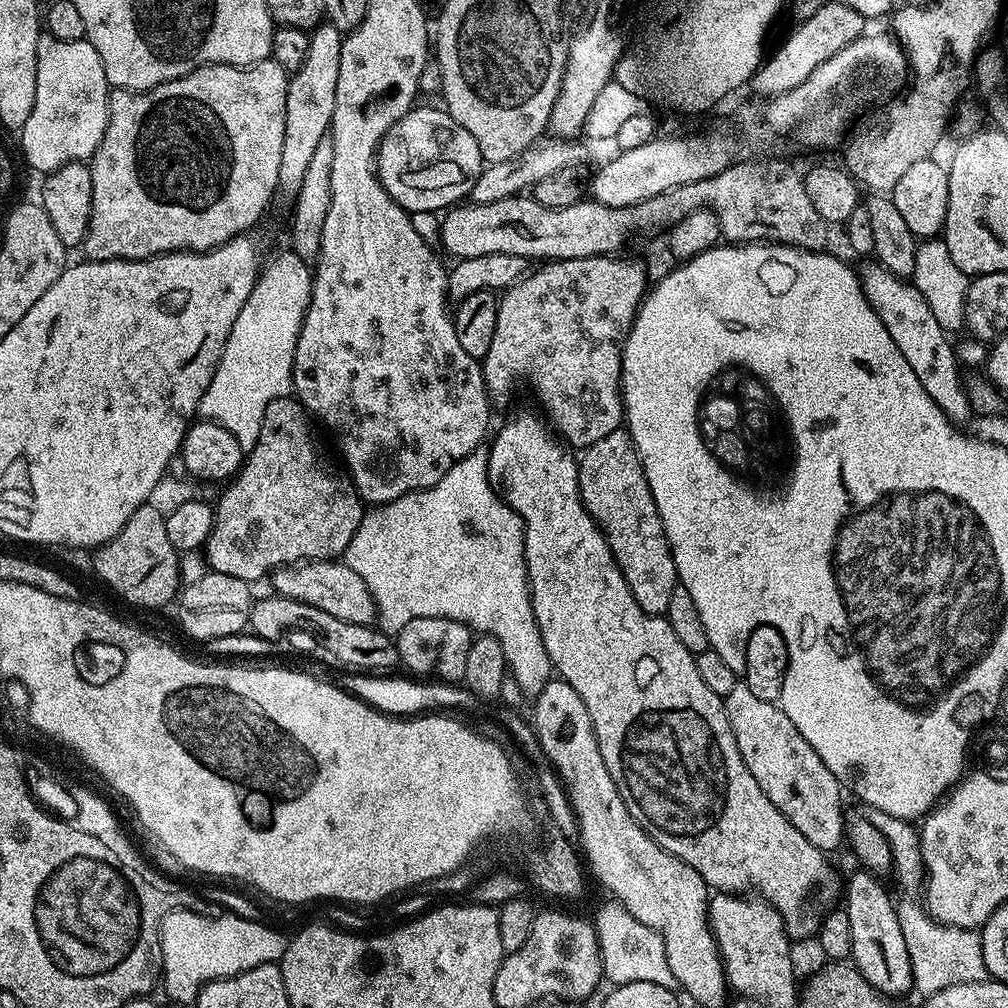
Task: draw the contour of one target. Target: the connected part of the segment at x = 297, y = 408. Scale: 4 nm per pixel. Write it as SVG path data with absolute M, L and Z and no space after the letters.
M291 395L278 398L274 402L270 402L270 406L266 406L266 414L262 414L262 430L258 430L258 442L254 442L254 446L242 461L240 471L236 473L231 483L225 487L229 488L221 494L220 501L215 501L214 504L212 532L208 536L206 545L209 562L207 565L213 571L229 574L230 577L242 578L248 583L253 583L262 577L265 579L270 573L277 570L277 568L283 568L290 564L303 563L309 560L337 559L343 555L343 552L354 536L355 530L360 525L360 519L364 517L366 508L363 500L360 499L356 488L352 484L351 477L334 470L328 459L322 456L316 456L316 448L312 445L312 428L308 423L310 423L308 411L300 405L299 400L293 398Z

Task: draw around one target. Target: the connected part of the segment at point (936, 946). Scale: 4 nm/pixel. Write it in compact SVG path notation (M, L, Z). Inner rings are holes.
M868 808L867 818L885 836L892 855L891 871L896 872L901 896L895 897L898 922L902 926L902 938L906 938L906 950L910 950L912 983L915 991L931 994L946 990L946 986L969 984L989 979L986 958L982 954L980 932L971 928L955 928L949 924L938 924L922 907L918 897L924 887L924 863L917 825L910 820L894 818L877 808Z

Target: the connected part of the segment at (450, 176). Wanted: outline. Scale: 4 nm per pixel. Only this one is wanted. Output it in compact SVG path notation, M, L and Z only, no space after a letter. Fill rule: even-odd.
M412 107L380 140L375 156L375 172L380 184L404 207L404 211L435 212L451 209L459 205L469 195L471 187L478 181L479 176L486 167L486 161L478 150L478 144L470 130L466 130L443 107L420 108Z

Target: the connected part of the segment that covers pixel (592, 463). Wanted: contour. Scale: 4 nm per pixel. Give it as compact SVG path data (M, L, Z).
M623 427L615 428L610 434L606 434L606 438L583 449L578 460L578 486L586 510L599 524L604 537L608 539L616 564L630 586L630 594L634 594L642 610L646 610L652 616L664 616L670 606L670 594L678 583L676 567L664 533L662 518L658 514L658 506L654 502L654 494L650 494L650 486L646 482L642 462L638 458L636 447L627 430Z

